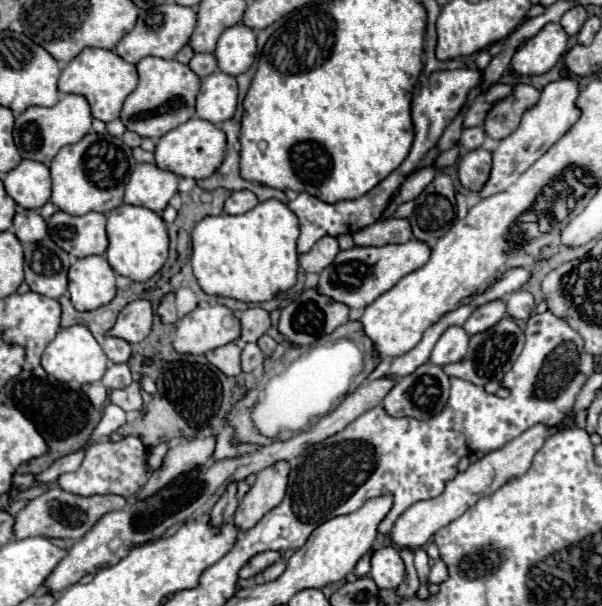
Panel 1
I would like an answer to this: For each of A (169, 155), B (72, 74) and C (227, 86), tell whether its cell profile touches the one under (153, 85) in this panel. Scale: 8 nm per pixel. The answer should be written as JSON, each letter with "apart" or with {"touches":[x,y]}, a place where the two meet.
{"A":{"touches":[176,127]},"B":{"touches":[131,92]},"C":{"touches":[195,98]}}

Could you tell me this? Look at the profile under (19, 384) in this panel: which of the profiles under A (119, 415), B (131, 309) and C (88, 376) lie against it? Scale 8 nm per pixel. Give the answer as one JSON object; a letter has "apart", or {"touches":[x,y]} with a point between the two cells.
{"A":{"touches":[96,425]},"B":"apart","C":{"touches":[60,381]}}

